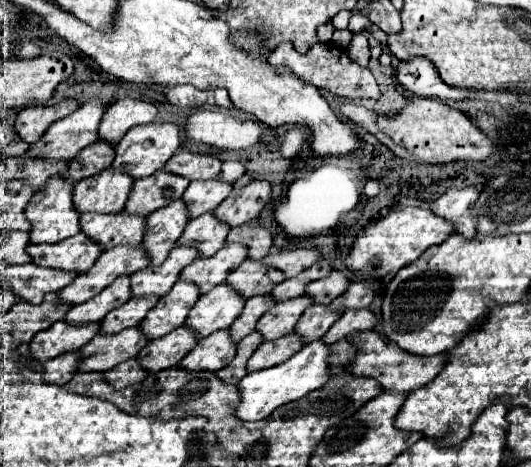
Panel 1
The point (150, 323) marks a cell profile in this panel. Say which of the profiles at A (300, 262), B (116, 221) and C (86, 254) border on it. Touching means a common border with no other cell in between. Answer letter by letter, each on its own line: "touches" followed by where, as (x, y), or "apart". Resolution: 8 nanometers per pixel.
A: apart
B: apart
C: apart

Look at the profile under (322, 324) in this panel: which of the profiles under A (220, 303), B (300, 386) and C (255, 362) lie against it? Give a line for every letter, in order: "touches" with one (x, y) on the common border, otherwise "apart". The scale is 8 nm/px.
A: apart
B: touches (314, 340)
C: touches (300, 335)

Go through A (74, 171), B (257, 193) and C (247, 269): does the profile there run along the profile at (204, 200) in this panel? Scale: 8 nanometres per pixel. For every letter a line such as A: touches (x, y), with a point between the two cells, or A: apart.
A: apart
B: touches (223, 198)
C: apart

